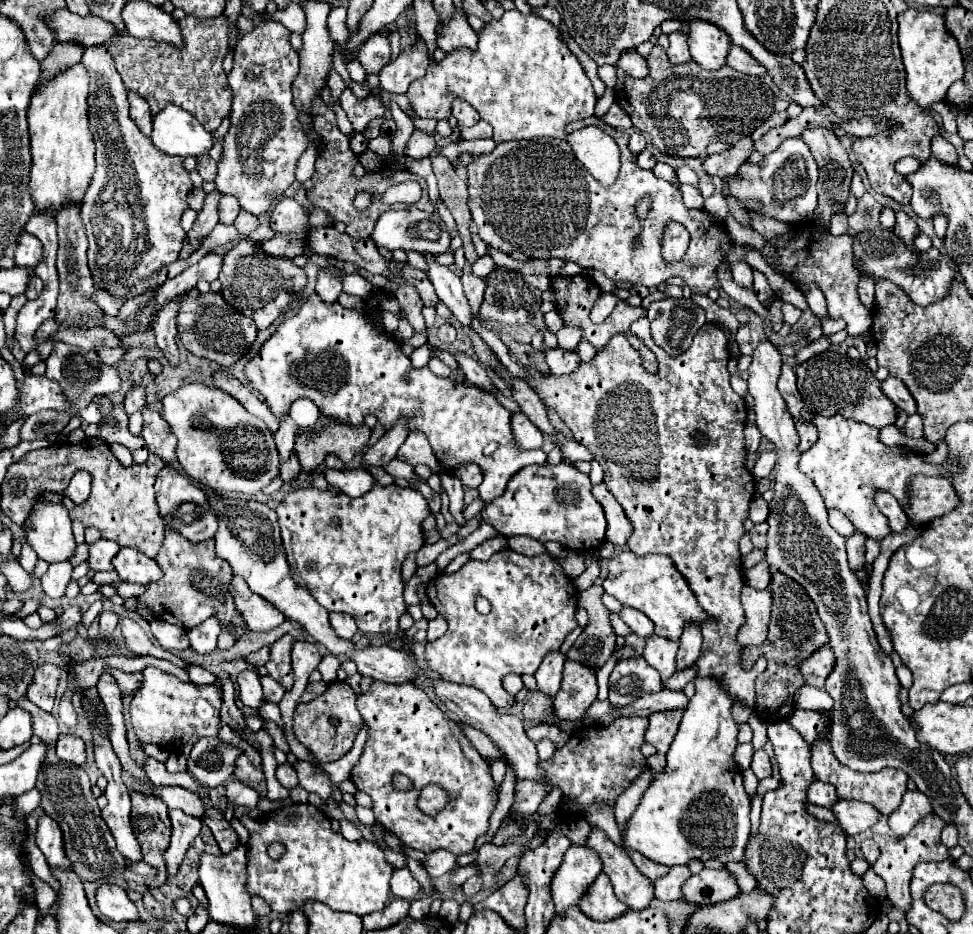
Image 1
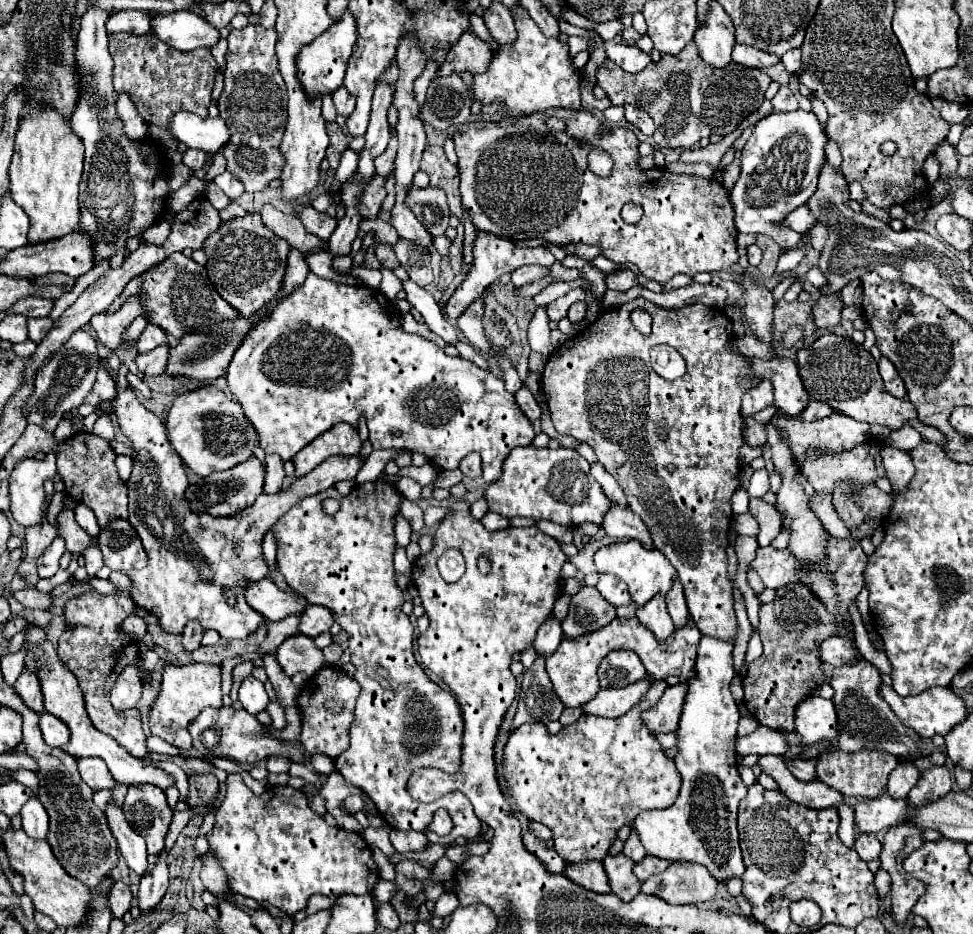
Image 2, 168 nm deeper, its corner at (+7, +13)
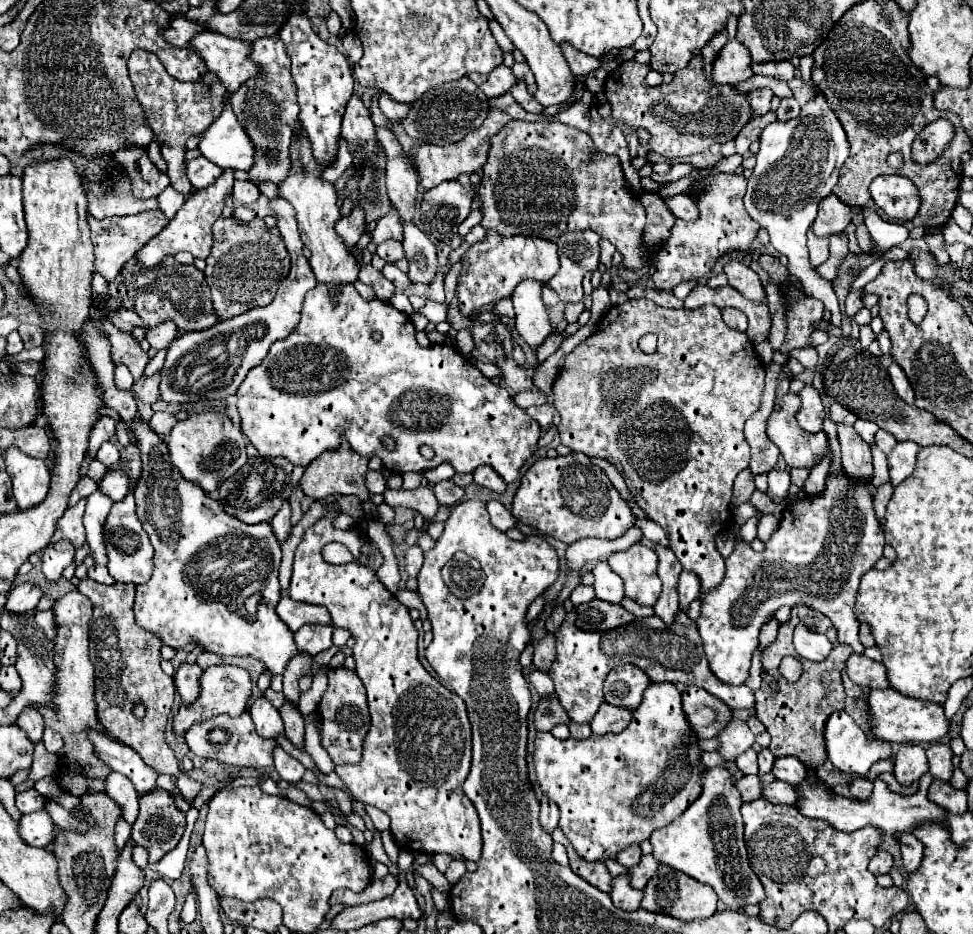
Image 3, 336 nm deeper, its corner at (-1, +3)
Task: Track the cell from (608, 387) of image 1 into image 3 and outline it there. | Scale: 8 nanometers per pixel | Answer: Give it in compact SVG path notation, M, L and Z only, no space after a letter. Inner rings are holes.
M629 299L623 305L613 305L601 319L599 329L583 343L579 343L567 357L565 365L559 371L555 383L553 383L553 403L555 409L561 413L561 423L559 423L559 437L561 443L571 447L571 451L581 451L587 457L601 457L607 459L611 465L617 467L617 471L623 475L631 495L635 497L635 503L647 513L651 521L663 527L669 539L671 551L677 555L679 563L683 565L685 571L691 571L699 577L701 581L701 593L709 593L709 589L715 589L723 579L725 579L725 559L719 555L715 547L715 537L717 533L725 531L727 521L731 517L731 499L733 499L733 481L739 471L747 469L751 458L750 447L743 437L743 425L747 417L751 417L759 405L761 405L761 395L765 389L765 365L755 353L755 347L747 339L745 333L735 331L725 325L721 311L715 305L705 305L701 309L665 309L655 305L649 299ZM647 333L655 333L659 343L657 351L653 355L647 355L639 349L639 339Z

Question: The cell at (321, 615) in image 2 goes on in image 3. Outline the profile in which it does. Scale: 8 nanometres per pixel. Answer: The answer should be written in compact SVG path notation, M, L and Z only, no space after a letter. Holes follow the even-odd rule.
M303 625L295 633L295 643L297 643L299 651L305 651L309 655L317 655L333 645L331 635L333 635L331 625Z

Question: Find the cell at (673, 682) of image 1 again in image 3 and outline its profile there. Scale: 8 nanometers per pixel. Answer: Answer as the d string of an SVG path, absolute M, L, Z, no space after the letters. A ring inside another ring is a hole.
M567 613L555 639L557 639L557 659L549 671L549 677L555 683L555 693L563 709L575 723L589 723L593 719L593 713L603 703L603 681L607 673L621 663L633 663L641 667L653 683L681 681L687 687L689 685L703 687L711 695L725 701L725 705L731 709L755 707L755 695L747 685L731 687L721 683L711 673L703 653L701 635L697 633L697 625L685 613L677 613L675 623L671 627L665 627L665 623L659 617L647 617L635 619L625 627L617 627L605 633L587 633L577 629L575 613Z

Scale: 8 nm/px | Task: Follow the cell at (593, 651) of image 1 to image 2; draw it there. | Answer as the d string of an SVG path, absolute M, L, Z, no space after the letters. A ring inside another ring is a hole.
M583 587L571 597L571 607L561 627L567 637L579 637L609 625L615 617L615 607L607 603L595 587Z

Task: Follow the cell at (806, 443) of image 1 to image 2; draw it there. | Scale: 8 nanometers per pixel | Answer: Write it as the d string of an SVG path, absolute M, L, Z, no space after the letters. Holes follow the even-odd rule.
M811 401L805 411L801 413L801 419L805 421L817 421L817 419L823 419L823 417L829 417L833 415L835 409L831 409L827 403L821 403L821 401Z

